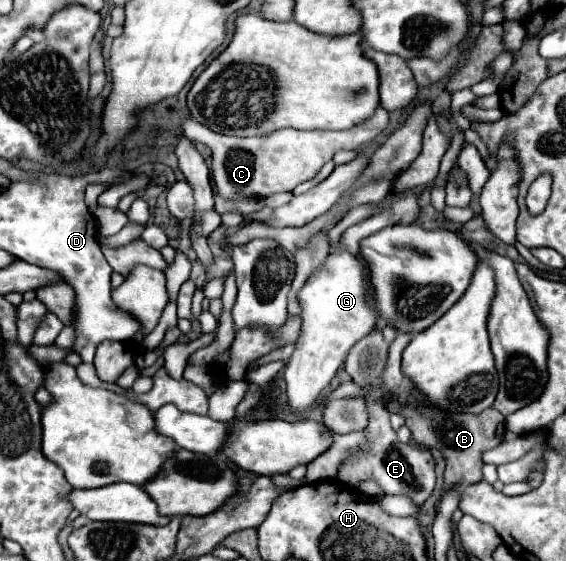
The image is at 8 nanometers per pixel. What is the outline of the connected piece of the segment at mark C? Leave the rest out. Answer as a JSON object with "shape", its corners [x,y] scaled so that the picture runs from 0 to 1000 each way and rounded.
{"shape":[[[677,189],[663,196],[663,203],[641,221],[631,221],[627,228],[613,232],[486,232],[472,242],[451,242],[451,246],[422,246],[422,242],[394,242],[366,225],[352,221],[341,210],[323,210],[320,228],[327,242],[341,253],[359,253],[376,271],[376,324],[383,332],[383,342],[405,357],[422,349],[443,349],[443,353],[472,353],[489,342],[514,342],[525,328],[549,321],[574,289],[588,282],[595,267],[631,267],[638,257],[659,250],[687,217],[687,203]]]}

